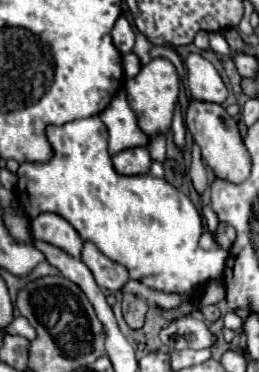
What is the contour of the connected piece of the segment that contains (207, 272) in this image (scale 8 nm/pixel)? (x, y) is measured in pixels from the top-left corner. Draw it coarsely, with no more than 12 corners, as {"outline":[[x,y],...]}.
{"outline":[[98,116],[48,128],[18,168],[26,216],[54,212],[130,280],[192,314],[220,276],[202,216],[164,178],[116,174]]}

